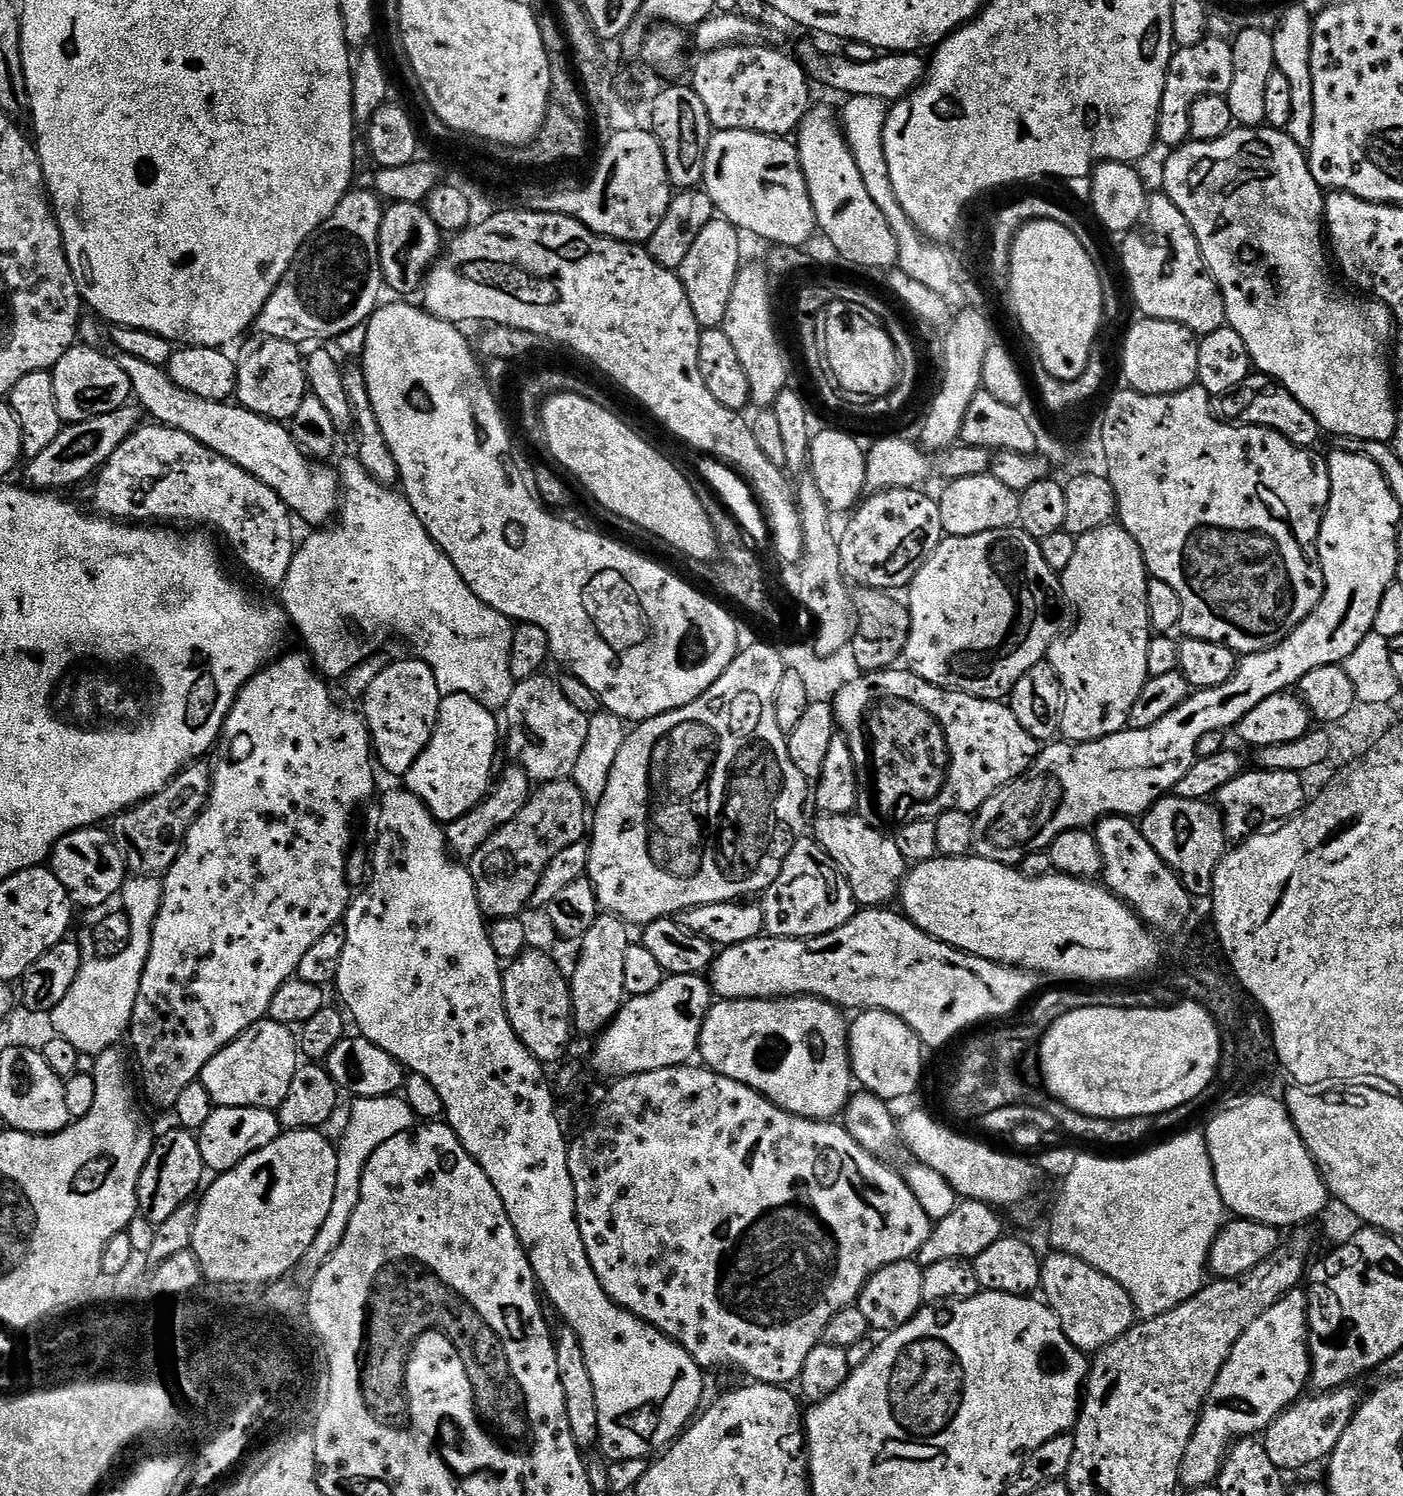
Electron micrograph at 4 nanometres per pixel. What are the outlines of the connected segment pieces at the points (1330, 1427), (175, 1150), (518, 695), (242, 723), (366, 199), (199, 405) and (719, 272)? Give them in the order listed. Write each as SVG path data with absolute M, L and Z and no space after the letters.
M1332 1386L1320 1390L1317 1396L1305 1395L1287 1408L1277 1420L1264 1429L1262 1443L1270 1462L1283 1472L1300 1470L1308 1464L1327 1461L1332 1455L1334 1446L1338 1446L1338 1438L1346 1434L1346 1426L1354 1418L1356 1409L1362 1403L1362 1395L1356 1386Z
M172 1126L165 1136L155 1137L150 1158L138 1178L136 1207L139 1215L154 1225L166 1222L166 1218L170 1218L174 1210L193 1199L196 1187L205 1183L204 1176L206 1177L206 1169L202 1162L199 1139L191 1131Z
M541 674L517 681L504 712L510 723L519 724L521 736L514 730L510 738L521 746L516 756L517 763L527 770L533 781L548 783L569 779L573 775L588 738L589 715L580 712L566 699L552 676Z
M307 655L282 656L261 668L236 696L222 729L223 743L228 743L228 760L215 765L208 805L190 826L178 858L162 876L164 893L152 927L150 954L142 974L130 1029L132 1048L136 1051L136 1060L144 1075L144 1092L160 1108L175 1109L178 1094L182 1094L186 1086L199 1081L206 1062L210 1062L210 1058L218 1055L230 1042L237 1040L250 1026L267 1017L274 994L278 994L284 983L295 977L302 954L306 954L306 950L310 950L310 946L314 946L322 934L337 927L348 911L348 823L356 807L366 803L376 792L378 768L374 763L372 735L368 732L367 720L357 709L355 712L352 708L343 708L332 697L328 689L329 681L316 671Z
M349 190L342 202L338 202L334 214L330 214L328 221L301 246L299 254L286 270L282 282L278 282L274 294L270 294L266 306L258 314L254 328L259 335L282 338L286 342L301 346L307 345L307 340L328 342L324 340L344 336L356 327L359 329L367 325L368 319L376 312L382 300L380 291L385 291L386 288L378 254L378 238L385 205L375 191L356 191Z
M125 355L122 363L126 374L132 379L132 394L135 403L147 415L149 412L152 415L149 417L155 423L164 424L174 430L182 430L186 434L198 438L198 442L202 442L202 446L206 446L210 451L222 454L230 462L242 466L242 470L254 474L262 482L266 482L266 486L274 489L278 498L284 500L289 512L295 514L299 519L301 516L306 523L316 524L312 526L324 526L337 515L342 503L342 485L337 469L324 462L313 462L305 456L291 431L281 421L267 420L265 416L259 416L250 410L241 408L236 402L198 398L198 394L190 394L190 390L182 390L182 386L174 386L174 382L168 377L164 368L150 366L150 362L142 362L142 358Z
M713 218L702 234L690 246L690 254L686 254L686 262L678 270L682 286L686 290L686 298L690 298L690 306L694 310L694 318L701 329L719 328L726 318L726 306L730 306L730 294L734 294L734 282L738 278L742 261L740 261L740 239L742 233L729 220Z

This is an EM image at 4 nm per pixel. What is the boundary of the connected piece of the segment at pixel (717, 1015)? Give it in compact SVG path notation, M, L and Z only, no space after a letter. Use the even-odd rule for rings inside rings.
M782 996L778 1000L717 999L702 1022L699 1059L719 1076L750 1086L791 1116L832 1122L843 1113L854 1092L848 1053L849 1021L835 1004L817 996Z

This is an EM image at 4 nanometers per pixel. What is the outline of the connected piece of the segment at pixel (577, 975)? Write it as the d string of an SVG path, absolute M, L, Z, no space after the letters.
M601 913L596 917L594 926L580 939L580 954L574 972L570 974L573 1029L577 1033L597 1035L611 1023L613 1017L620 1012L626 999L625 982L623 981L623 965L626 950L632 943L630 928L627 921L612 913Z

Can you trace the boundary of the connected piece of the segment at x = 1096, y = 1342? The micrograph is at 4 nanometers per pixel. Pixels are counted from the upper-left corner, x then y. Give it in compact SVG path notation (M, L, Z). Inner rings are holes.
M1055 1250L1049 1251L1049 1253L1048 1257L1046 1255L1043 1257L1040 1265L1039 1291L1048 1307L1054 1310L1058 1322L1062 1322L1062 1330L1066 1334L1066 1338L1070 1338L1072 1345L1085 1354L1095 1354L1106 1345L1113 1344L1115 1340L1125 1336L1138 1320L1132 1295L1126 1290L1122 1290L1122 1286L1118 1286L1118 1282L1114 1282L1114 1278L1102 1274L1102 1270L1094 1270L1094 1266L1082 1262L1082 1258L1074 1258L1070 1254Z

